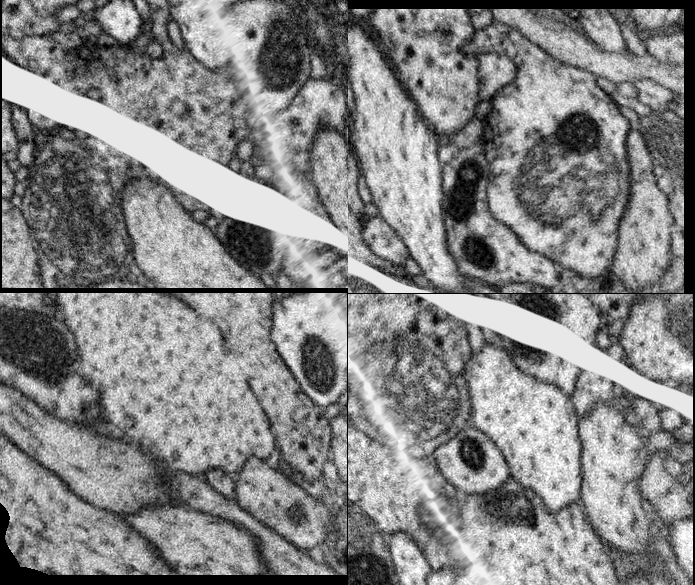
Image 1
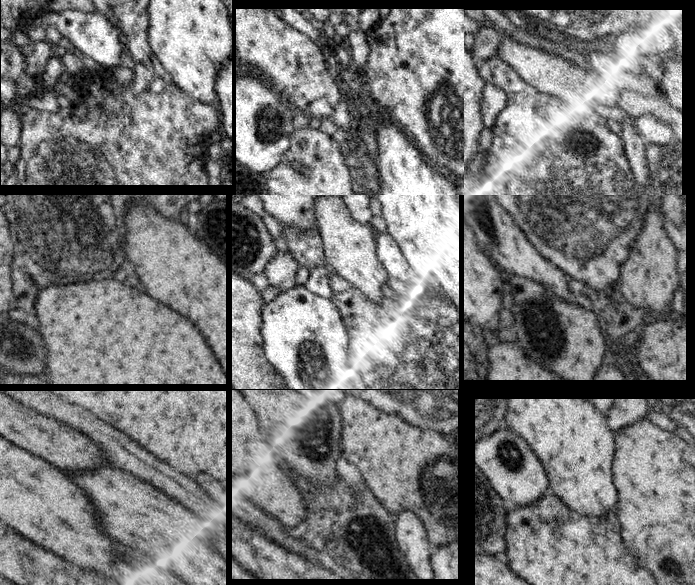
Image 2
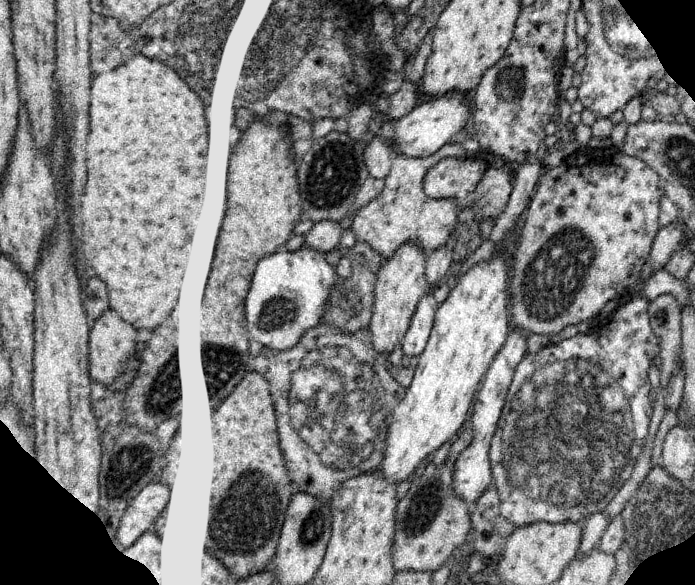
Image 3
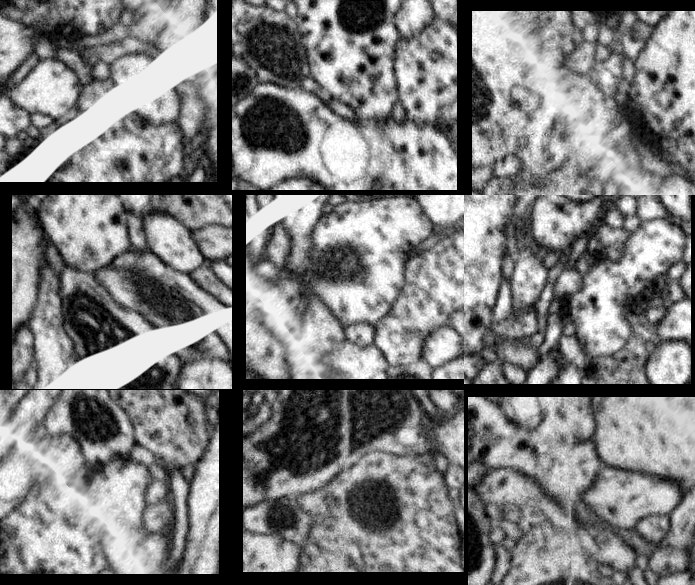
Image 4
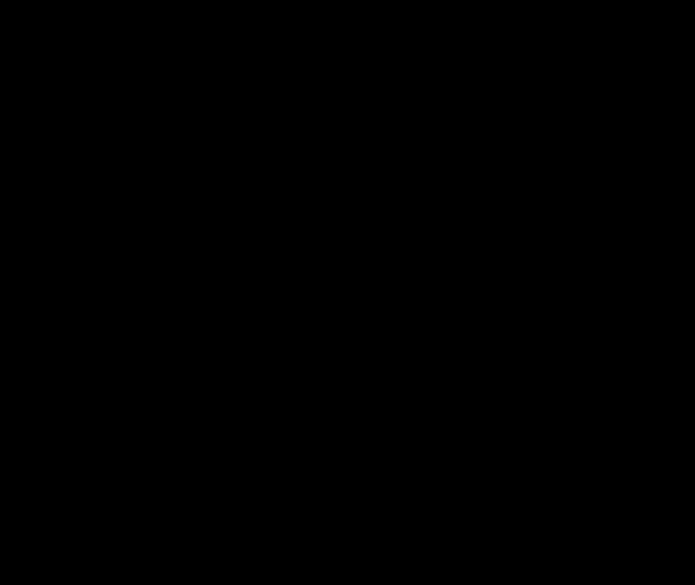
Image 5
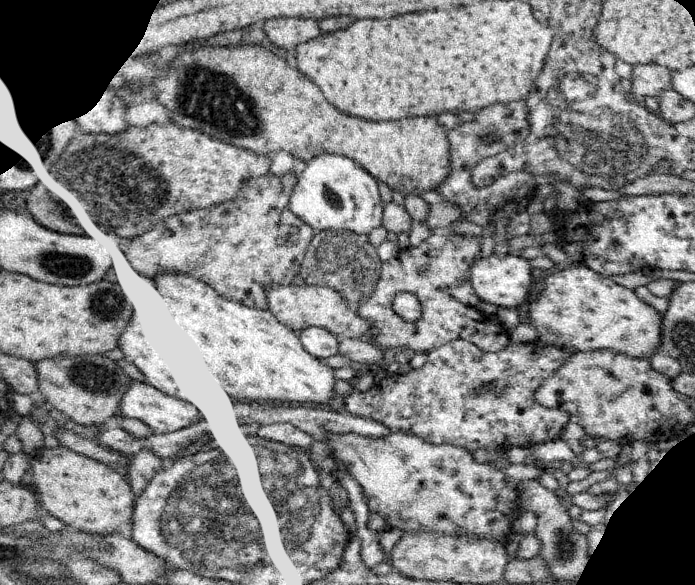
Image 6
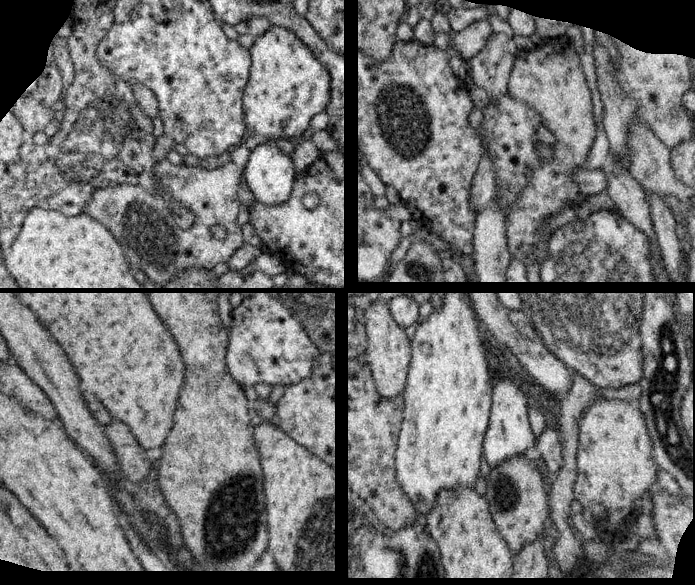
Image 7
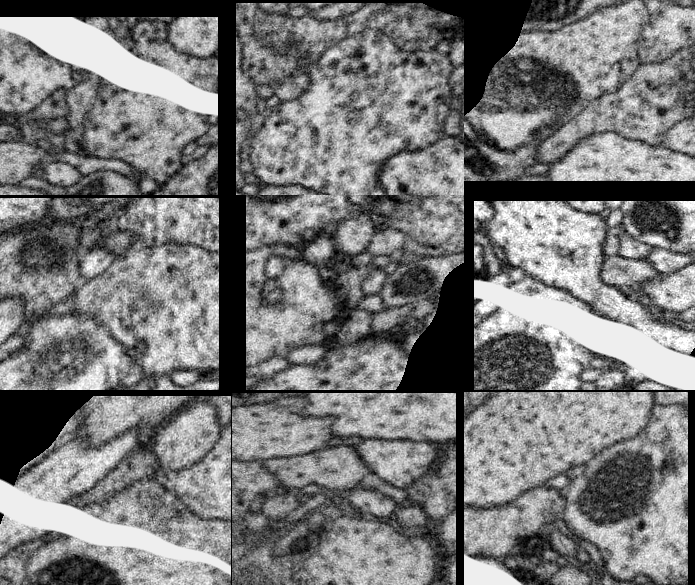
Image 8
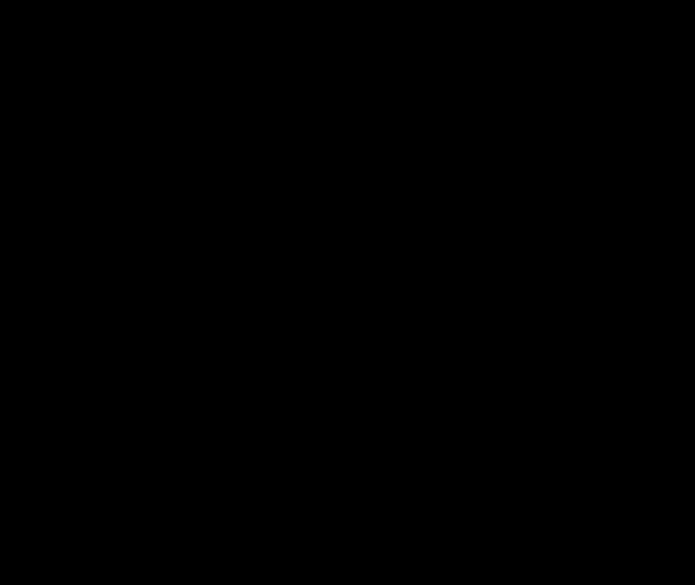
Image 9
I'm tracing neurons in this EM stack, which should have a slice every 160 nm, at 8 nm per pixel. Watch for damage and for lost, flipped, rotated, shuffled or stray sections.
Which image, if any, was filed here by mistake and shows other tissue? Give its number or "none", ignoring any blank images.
4

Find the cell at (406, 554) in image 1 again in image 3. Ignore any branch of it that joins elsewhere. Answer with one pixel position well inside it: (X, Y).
(139, 516)

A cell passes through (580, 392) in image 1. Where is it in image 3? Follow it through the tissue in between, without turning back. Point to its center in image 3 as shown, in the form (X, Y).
(413, 584)

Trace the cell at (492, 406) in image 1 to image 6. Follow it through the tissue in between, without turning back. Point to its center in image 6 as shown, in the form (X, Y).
(41, 322)

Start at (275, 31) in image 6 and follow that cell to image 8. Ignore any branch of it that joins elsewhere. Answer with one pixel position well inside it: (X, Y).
(189, 434)

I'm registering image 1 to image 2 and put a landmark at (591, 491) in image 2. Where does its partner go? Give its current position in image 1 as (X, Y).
(559, 503)

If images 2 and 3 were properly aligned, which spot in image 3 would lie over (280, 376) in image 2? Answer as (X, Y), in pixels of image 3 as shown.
(257, 296)

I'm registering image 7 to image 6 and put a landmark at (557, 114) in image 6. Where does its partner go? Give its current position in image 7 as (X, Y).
(104, 172)

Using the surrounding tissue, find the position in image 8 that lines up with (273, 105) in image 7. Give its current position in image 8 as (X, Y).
(546, 225)

